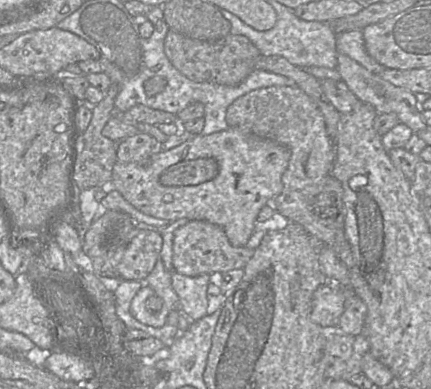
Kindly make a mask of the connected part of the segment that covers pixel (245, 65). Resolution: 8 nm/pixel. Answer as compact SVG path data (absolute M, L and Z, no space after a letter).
M169 30L164 41L164 51L171 64L189 80L237 86L254 70L260 51L243 35L228 34L217 41L200 41Z

